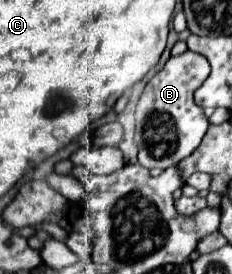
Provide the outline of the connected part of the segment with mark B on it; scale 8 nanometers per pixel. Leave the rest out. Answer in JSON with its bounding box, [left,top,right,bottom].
[135,50,210,170]

